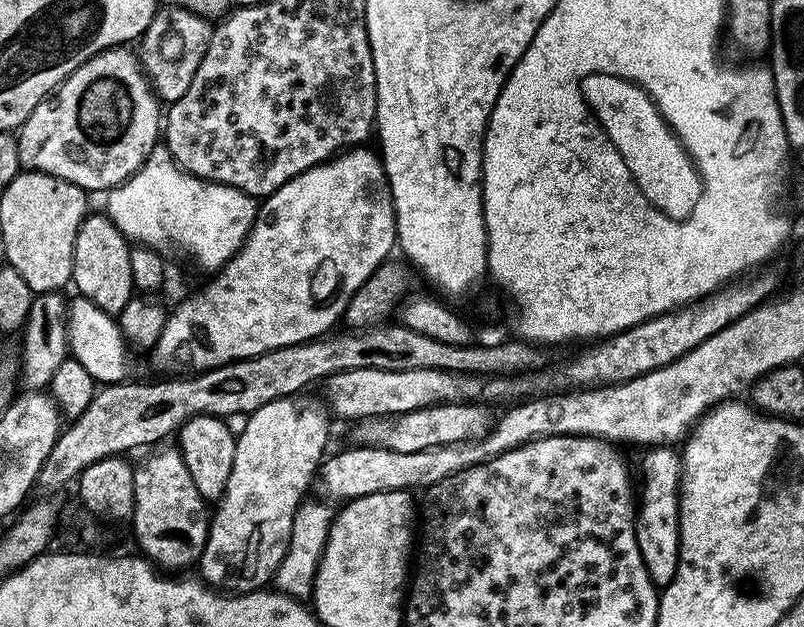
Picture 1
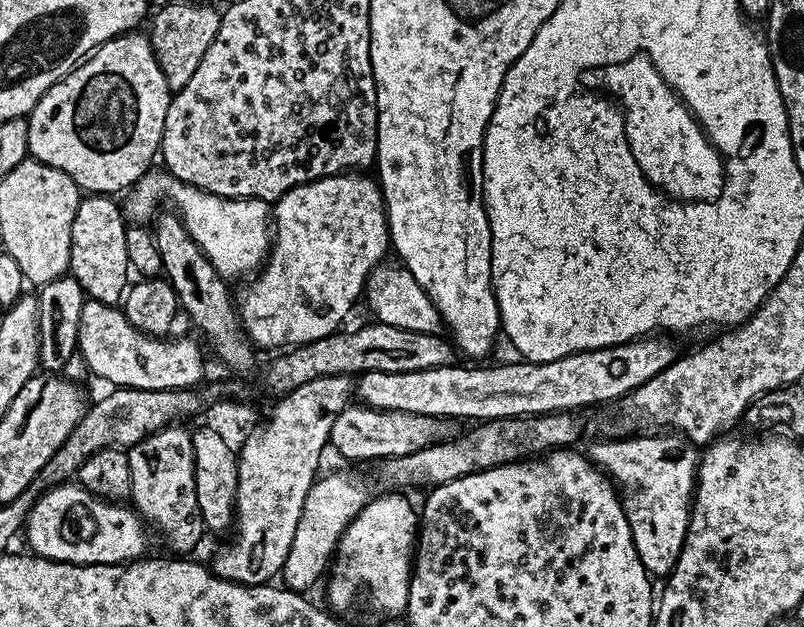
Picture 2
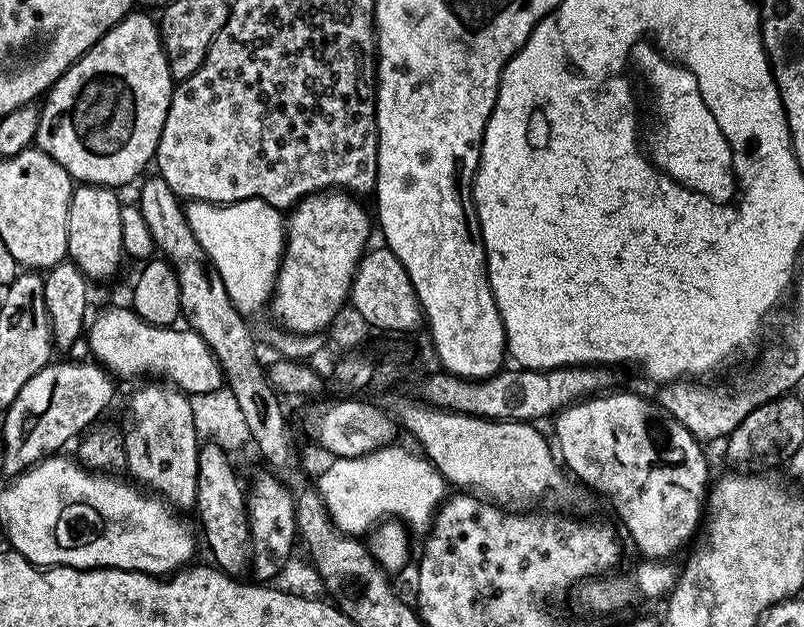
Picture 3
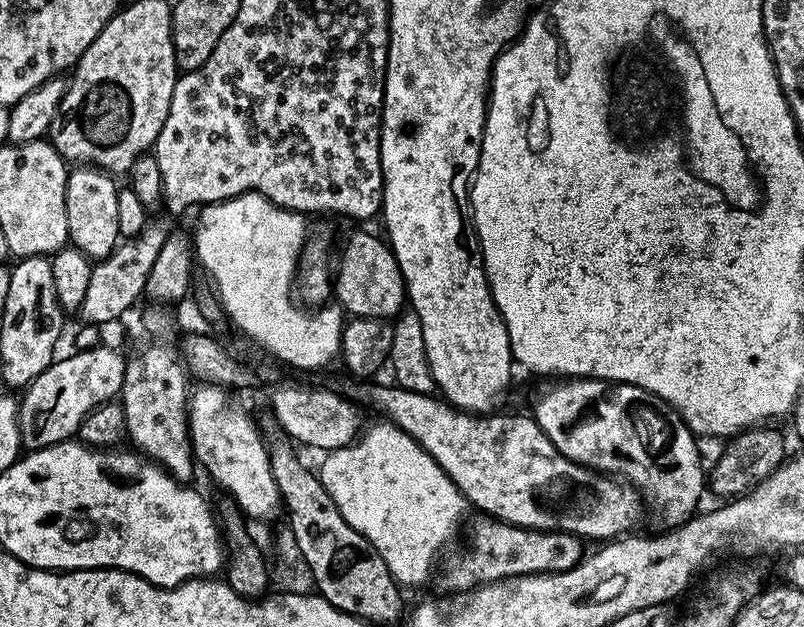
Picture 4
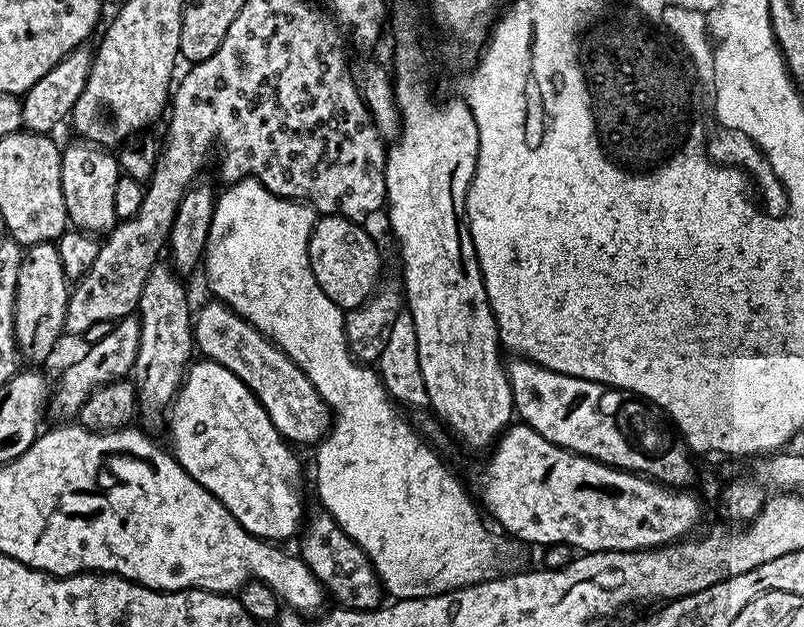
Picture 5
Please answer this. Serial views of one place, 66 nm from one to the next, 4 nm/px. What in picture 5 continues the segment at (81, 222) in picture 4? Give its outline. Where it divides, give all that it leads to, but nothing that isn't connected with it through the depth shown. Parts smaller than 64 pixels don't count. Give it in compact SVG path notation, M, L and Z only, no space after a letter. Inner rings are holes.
M75 142L60 154L62 198L66 202L68 223L89 234L107 234L118 223L114 210L114 190L120 176L120 161L109 149L87 142Z

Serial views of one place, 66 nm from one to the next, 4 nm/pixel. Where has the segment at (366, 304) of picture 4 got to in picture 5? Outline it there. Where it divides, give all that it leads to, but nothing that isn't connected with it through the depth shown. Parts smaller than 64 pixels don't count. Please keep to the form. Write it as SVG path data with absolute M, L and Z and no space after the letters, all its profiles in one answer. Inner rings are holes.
M320 216L308 243L310 270L326 298L345 310L367 303L382 280L380 248L363 223L341 216Z

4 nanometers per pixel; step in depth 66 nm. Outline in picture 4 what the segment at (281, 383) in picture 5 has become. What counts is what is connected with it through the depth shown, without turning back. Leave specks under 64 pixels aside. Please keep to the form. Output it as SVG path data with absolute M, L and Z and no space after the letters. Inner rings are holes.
M282 384L270 398L270 410L289 439L321 452L344 448L357 439L362 428L359 407L321 386Z

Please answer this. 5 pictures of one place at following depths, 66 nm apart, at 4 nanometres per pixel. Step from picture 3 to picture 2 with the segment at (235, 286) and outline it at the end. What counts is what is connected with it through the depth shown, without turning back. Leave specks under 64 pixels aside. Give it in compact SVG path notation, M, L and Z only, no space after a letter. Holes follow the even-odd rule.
M160 170L157 176L149 174L135 184L123 197L122 211L129 221L151 221L157 211L156 203L160 196L172 199L171 207L179 212L180 221L186 226L186 230L190 230L194 242L198 242L220 276L247 277L265 263L270 251L270 208L265 201L210 194L174 179L167 170Z

